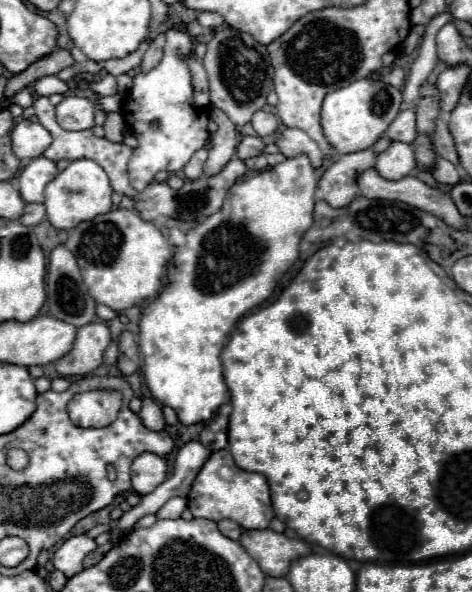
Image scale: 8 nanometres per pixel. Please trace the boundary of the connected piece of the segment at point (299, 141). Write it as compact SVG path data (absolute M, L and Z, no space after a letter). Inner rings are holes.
M286 128L286 130L282 130L276 144L286 158L296 158L298 154L306 154L314 168L322 166L322 150L304 130Z

